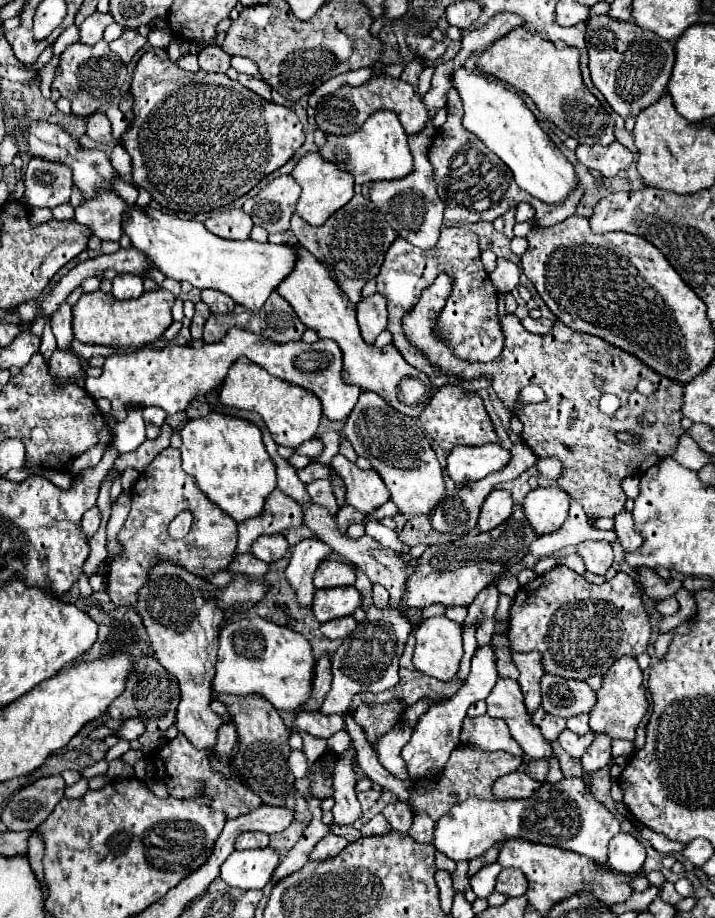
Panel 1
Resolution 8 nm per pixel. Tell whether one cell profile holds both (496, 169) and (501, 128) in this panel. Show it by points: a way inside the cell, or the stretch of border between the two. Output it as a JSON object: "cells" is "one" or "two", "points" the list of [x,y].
{"cells":"two","points":[[462,123],[466,130],[478,136],[486,144],[487,149],[494,152],[510,168],[519,189],[525,190],[528,194]]}

